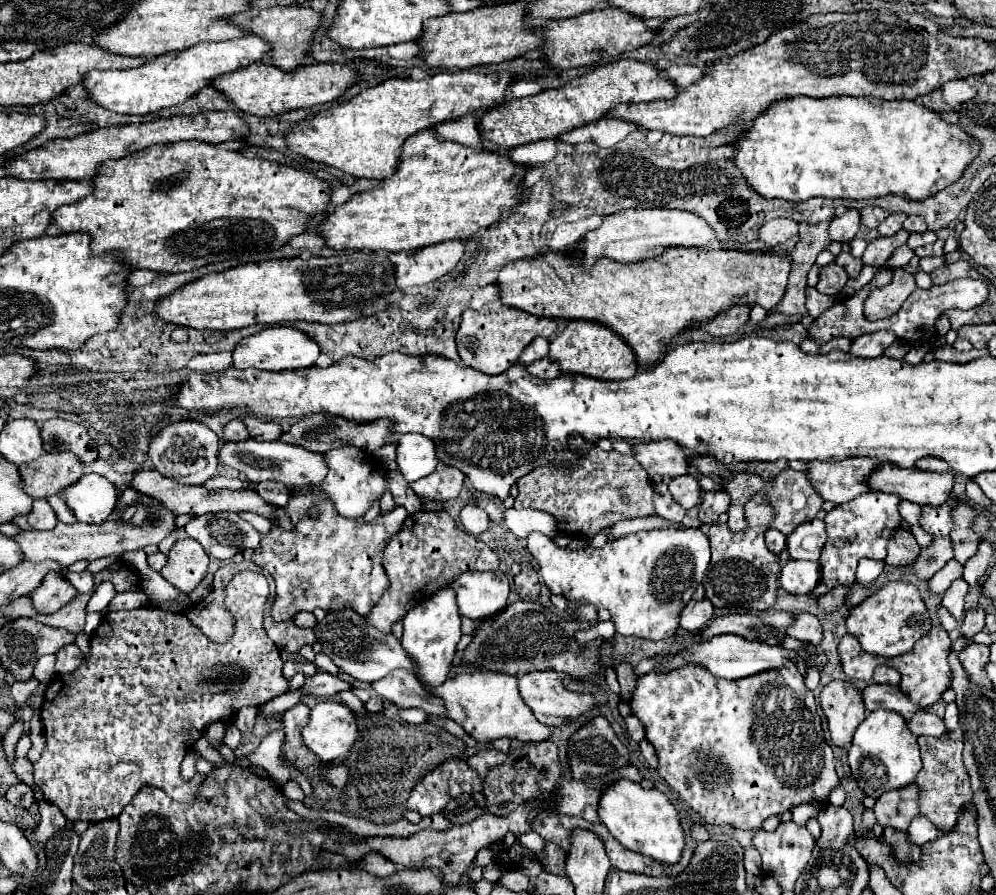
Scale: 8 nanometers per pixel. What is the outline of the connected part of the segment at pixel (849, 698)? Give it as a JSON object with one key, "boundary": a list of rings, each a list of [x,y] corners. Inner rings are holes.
{"boundary":[[[833,680],[821,690],[819,702],[827,716],[833,744],[849,748],[857,726],[865,720],[861,692],[851,682]]]}

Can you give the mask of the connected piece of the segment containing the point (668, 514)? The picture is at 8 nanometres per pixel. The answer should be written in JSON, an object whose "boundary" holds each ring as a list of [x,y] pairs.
{"boundary":[[[659,482],[655,484],[655,496],[653,496],[653,502],[655,502],[655,512],[671,522],[681,522],[683,516],[685,516],[685,510],[673,500],[673,496],[669,494],[667,490],[667,484]]]}

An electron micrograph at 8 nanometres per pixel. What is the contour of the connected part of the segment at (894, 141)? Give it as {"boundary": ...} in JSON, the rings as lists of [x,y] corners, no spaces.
{"boundary":[[[831,96],[831,98],[789,98],[787,102],[775,102],[775,106],[769,106],[763,114],[759,114],[759,118],[755,118],[755,122],[733,142],[735,154],[731,156],[733,164],[741,170],[743,178],[747,180],[747,184],[759,192],[763,198],[783,198],[783,200],[791,200],[791,202],[803,202],[815,196],[823,196],[823,198],[853,198],[853,200],[867,200],[867,198],[879,198],[885,194],[899,194],[899,196],[907,196],[911,200],[923,200],[927,196],[931,196],[935,190],[945,188],[949,184],[953,184],[955,180],[959,180],[959,176],[963,174],[963,170],[967,168],[967,164],[977,156],[979,152],[979,142],[971,136],[967,136],[959,124],[947,124],[945,120],[939,118],[939,114],[935,114],[933,110],[913,102],[913,100],[879,100],[879,98],[853,98],[853,96]]]}

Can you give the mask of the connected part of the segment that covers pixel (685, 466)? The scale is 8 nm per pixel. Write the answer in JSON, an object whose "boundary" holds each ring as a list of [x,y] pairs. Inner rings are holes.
{"boundary":[[[657,440],[657,442],[643,442],[635,444],[635,458],[637,462],[651,474],[659,476],[685,476],[689,474],[689,458],[685,450],[671,440]]]}

